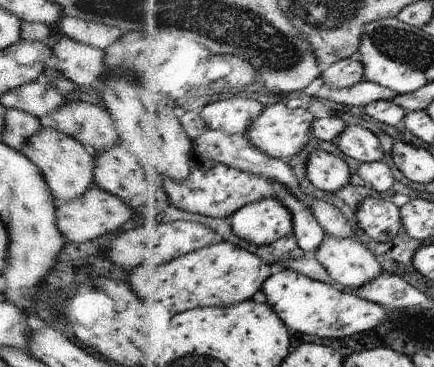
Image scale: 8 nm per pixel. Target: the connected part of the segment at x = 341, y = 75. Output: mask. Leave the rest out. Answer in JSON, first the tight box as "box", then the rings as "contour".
{"box":[323,56,366,89],"contour":[[[359,56],[345,59],[329,66],[323,79],[336,89],[354,87],[357,83],[366,81],[365,65]]]}

